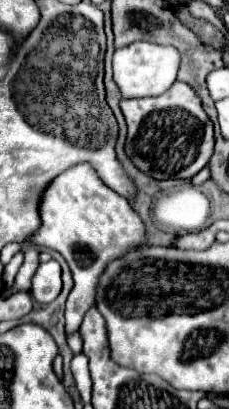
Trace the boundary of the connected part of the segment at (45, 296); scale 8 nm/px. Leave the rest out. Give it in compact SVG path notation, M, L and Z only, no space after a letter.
M57 260L41 264L33 276L31 296L37 302L53 302L61 292L61 266Z

